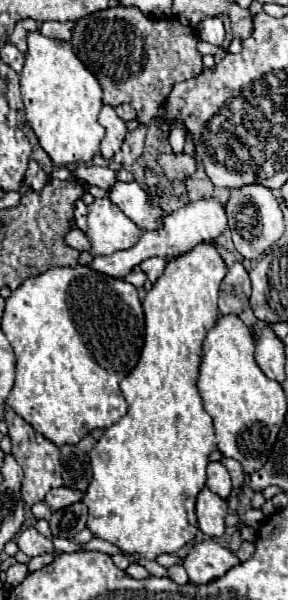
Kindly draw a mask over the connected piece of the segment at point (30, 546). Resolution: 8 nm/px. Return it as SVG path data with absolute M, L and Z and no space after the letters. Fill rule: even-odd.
M24 528L18 536L16 536L16 544L18 548L26 554L26 556L40 556L40 554L46 554L46 552L52 552L54 550L54 544L50 538L42 536L36 528Z

